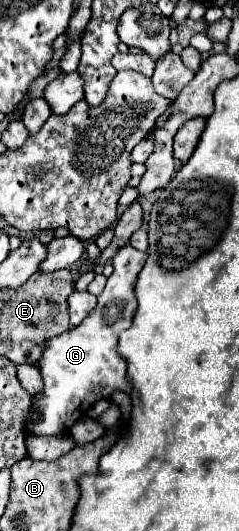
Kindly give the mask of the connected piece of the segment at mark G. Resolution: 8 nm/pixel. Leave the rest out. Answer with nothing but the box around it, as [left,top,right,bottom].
[27,245,147,435]

